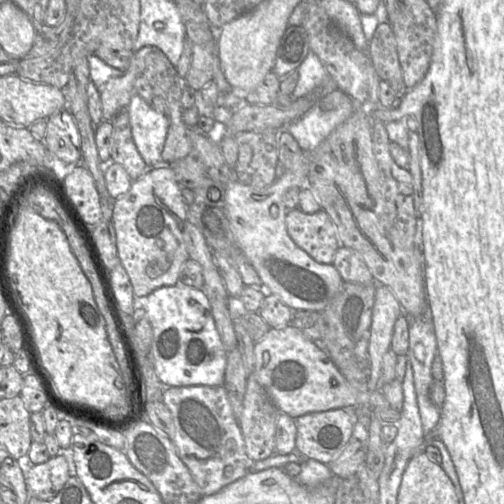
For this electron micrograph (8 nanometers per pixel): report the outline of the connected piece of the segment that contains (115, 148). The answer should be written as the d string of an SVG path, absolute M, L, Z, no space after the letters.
M120 110L111 123L110 159L122 165L130 179L135 181L152 167L147 167L135 146L127 110Z

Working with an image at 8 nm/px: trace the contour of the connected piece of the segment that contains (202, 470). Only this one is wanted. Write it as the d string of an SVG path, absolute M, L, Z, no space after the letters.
M223 385L164 388L162 401L173 419L170 439L203 496L220 491L251 471L255 461L246 453L243 435Z

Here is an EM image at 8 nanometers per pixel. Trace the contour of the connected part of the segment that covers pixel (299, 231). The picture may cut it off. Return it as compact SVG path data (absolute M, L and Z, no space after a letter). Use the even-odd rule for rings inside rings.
M288 210L285 216L287 232L294 243L322 264L332 264L341 246L336 227L324 210L305 213Z

